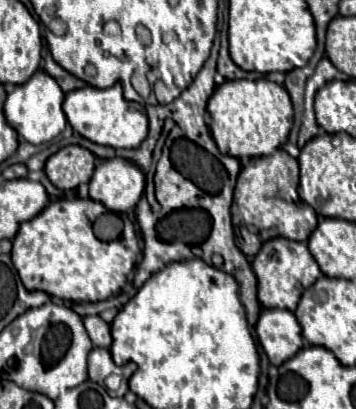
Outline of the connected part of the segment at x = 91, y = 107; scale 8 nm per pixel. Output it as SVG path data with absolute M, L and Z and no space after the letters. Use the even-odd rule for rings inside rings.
M90 85L76 89L66 95L64 99L64 113L68 123L74 131L78 131L82 137L90 139L98 145L110 145L110 147L124 147L134 149L138 147L146 135L148 135L148 117L146 109L140 103L126 101L122 97L120 87L110 89L94 89Z

